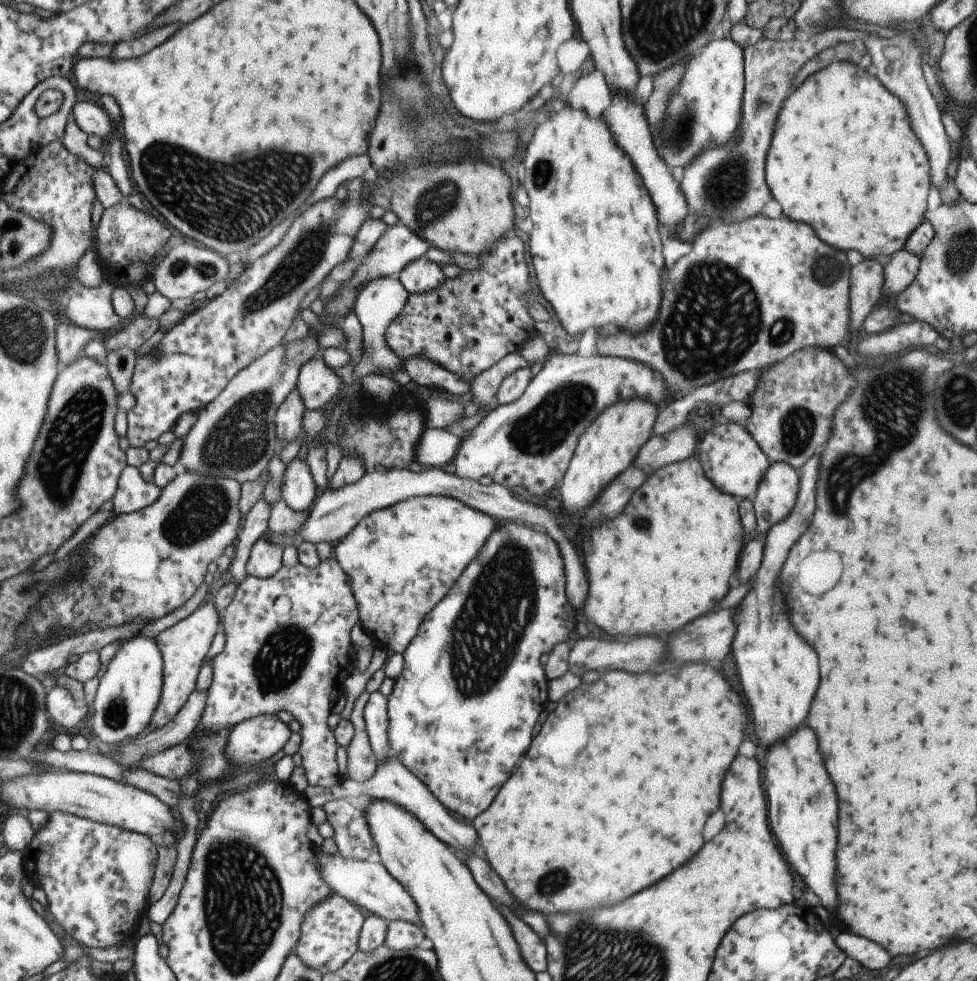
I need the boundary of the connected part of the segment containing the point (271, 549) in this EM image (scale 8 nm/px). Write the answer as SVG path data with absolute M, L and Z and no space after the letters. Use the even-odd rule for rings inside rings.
M263 531L261 536L251 545L246 563L246 574L252 577L269 578L272 574L275 574L277 570L282 566L281 559L282 553L285 550L281 545L277 543L270 543L263 535L266 532Z

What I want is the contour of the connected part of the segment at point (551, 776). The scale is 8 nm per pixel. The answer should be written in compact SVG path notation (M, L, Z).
M693 662L693 664L681 664L681 666L667 666L665 670L657 672L657 674L651 674L651 672L643 672L643 674L625 674L621 671L607 671L604 674L600 674L600 677L597 681L591 684L580 683L579 686L576 686L573 690L569 691L565 696L562 696L556 703L552 704L543 726L541 726L541 734L537 738L531 740L531 746L529 750L525 752L525 756L521 758L517 770L509 776L509 780L501 786L499 794L495 794L491 806L481 812L475 820L473 820L473 828L477 830L477 838L479 838L479 844L481 844L481 850L485 852L491 868L497 872L497 876L503 880L503 884L507 886L507 890L515 896L515 902L521 902L522 909L529 909L530 911L539 910L539 914L551 914L551 912L569 912L569 910L587 910L587 908L597 908L597 906L609 906L609 904L617 904L621 900L625 900L627 896L651 886L653 882L665 878L669 872L673 872L677 866L685 864L703 844L701 840L701 828L703 828L703 822L707 820L707 816L711 812L717 810L719 806L719 788L721 788L721 780L725 776L725 770L729 768L731 760L735 758L735 750L737 746L741 744L743 740L743 726L747 722L747 712L741 704L741 696L731 690L731 686L727 684L727 680L717 672L713 670L709 664L703 664L703 662Z

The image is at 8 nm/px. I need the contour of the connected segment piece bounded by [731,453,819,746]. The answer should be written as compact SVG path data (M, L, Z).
M818 454L809 458L799 470L798 491L789 514L772 524L764 533L765 550L761 556L759 570L751 580L751 588L733 612L735 636L731 642L731 654L737 664L737 674L749 706L755 734L765 746L783 740L785 734L789 734L789 730L799 726L799 722L807 716L809 704L817 690L817 654L793 630L785 612L785 602L783 594L779 592L777 578L789 548L805 532L812 519L819 466Z

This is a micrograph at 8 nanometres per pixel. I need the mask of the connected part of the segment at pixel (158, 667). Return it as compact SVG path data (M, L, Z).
M137 633L121 644L115 656L105 663L105 671L98 679L98 687L93 696L93 716L91 734L97 736L103 743L119 742L124 738L135 738L141 732L147 731L152 714L159 702L162 687L162 660L154 639L145 638Z

